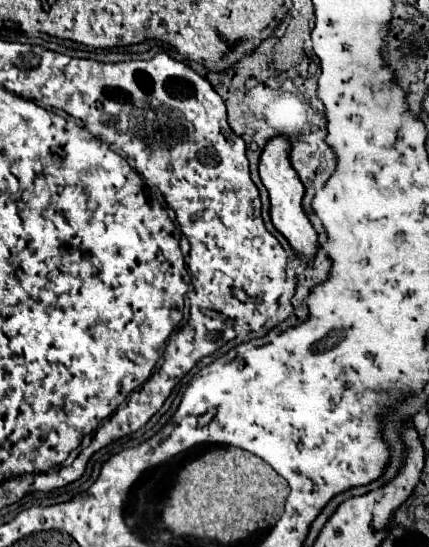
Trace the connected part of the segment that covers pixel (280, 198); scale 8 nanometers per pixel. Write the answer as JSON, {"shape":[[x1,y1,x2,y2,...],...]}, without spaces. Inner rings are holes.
{"shape":[[274,136,274,140,270,140,260,154,260,180,270,194,270,204,272,204,270,216,272,216,274,228,284,234,284,238,292,244,292,248,300,256,312,256,318,246,316,232,302,210,304,186,298,180,298,174,294,172,288,154,290,154,290,140,286,140,286,136]]}

